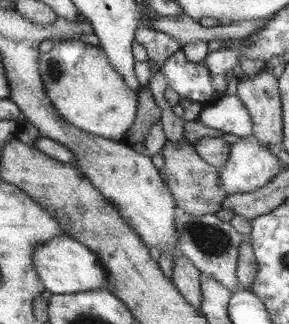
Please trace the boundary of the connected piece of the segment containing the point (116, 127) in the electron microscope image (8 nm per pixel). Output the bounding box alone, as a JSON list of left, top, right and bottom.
[41,39,137,141]

